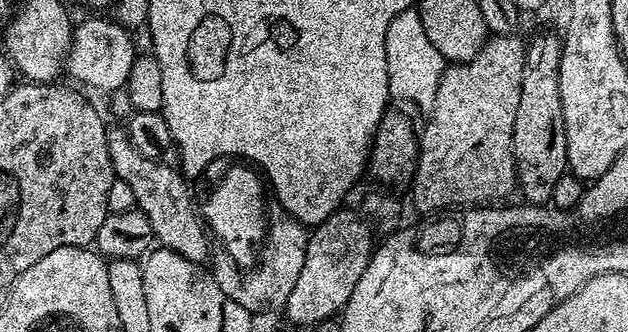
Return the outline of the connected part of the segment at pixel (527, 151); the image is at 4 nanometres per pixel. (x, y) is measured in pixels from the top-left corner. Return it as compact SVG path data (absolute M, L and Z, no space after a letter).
M538 34L529 39L526 67L520 88L520 108L516 108L514 141L514 171L518 173L517 189L531 206L545 206L552 199L552 188L568 172L568 148L564 132L564 112L560 100L560 56L562 38L554 34Z

